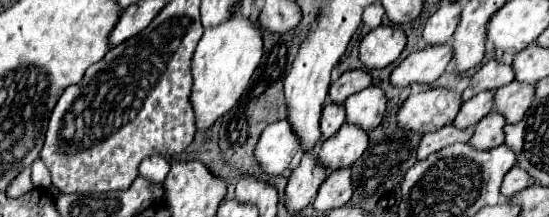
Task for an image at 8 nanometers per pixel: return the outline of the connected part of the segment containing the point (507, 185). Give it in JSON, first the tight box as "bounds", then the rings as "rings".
{"bounds":[500,165,532,197],"rings":[[[514,165],[506,175],[504,175],[504,181],[502,181],[502,187],[500,187],[500,193],[504,197],[510,197],[526,187],[530,187],[532,179],[530,175],[526,175],[526,171],[522,171],[518,165]]]}

